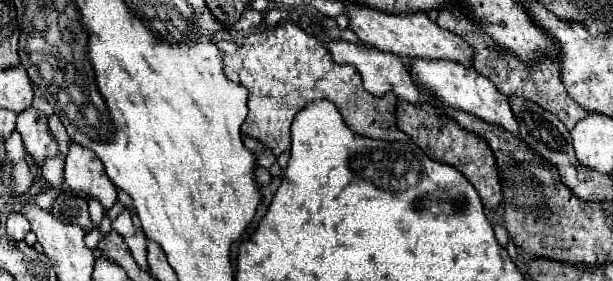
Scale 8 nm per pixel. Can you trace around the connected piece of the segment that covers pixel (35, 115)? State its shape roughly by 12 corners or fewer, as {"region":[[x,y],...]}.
{"region":[[32,107],[16,119],[26,151],[38,171],[60,155],[48,117]]}

